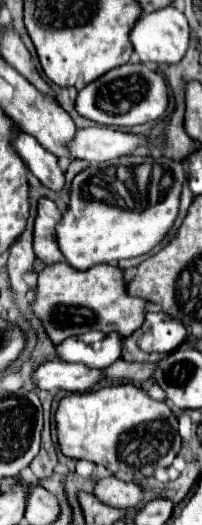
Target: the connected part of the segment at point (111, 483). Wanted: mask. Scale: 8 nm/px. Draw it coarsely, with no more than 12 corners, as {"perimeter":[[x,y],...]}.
{"perimeter":[[115,476],[99,480],[93,496],[113,508],[131,508],[143,488]]}

